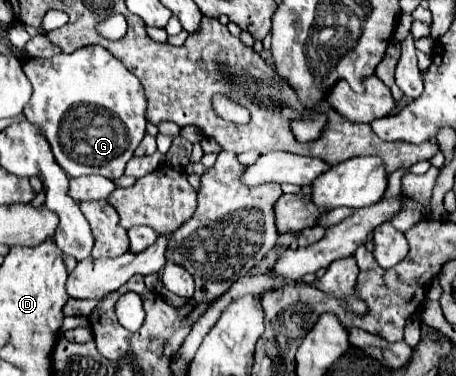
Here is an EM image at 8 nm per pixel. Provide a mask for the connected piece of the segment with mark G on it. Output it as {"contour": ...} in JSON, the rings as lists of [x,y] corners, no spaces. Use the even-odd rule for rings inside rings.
{"contour":[[[85,46],[73,54],[57,54],[53,58],[23,56],[19,60],[33,84],[33,96],[23,114],[43,130],[59,166],[71,178],[91,174],[101,174],[111,180],[121,178],[125,164],[133,158],[133,152],[143,140],[147,126],[147,98],[139,78],[133,76],[111,52],[101,46]]]}

